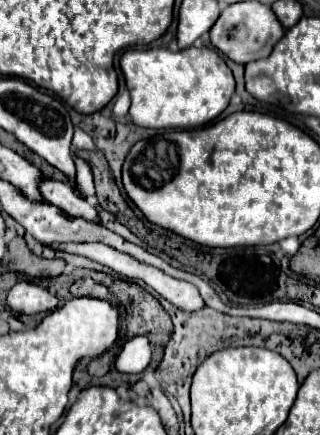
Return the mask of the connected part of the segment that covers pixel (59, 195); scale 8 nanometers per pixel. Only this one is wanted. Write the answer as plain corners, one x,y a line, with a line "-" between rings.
42,176
40,182
38,182
38,190
40,190
44,200
58,206
66,214
70,214
70,216
88,216
88,218
94,218
96,222
100,222
94,204
84,200
84,198
78,198
70,184
54,180
50,176

